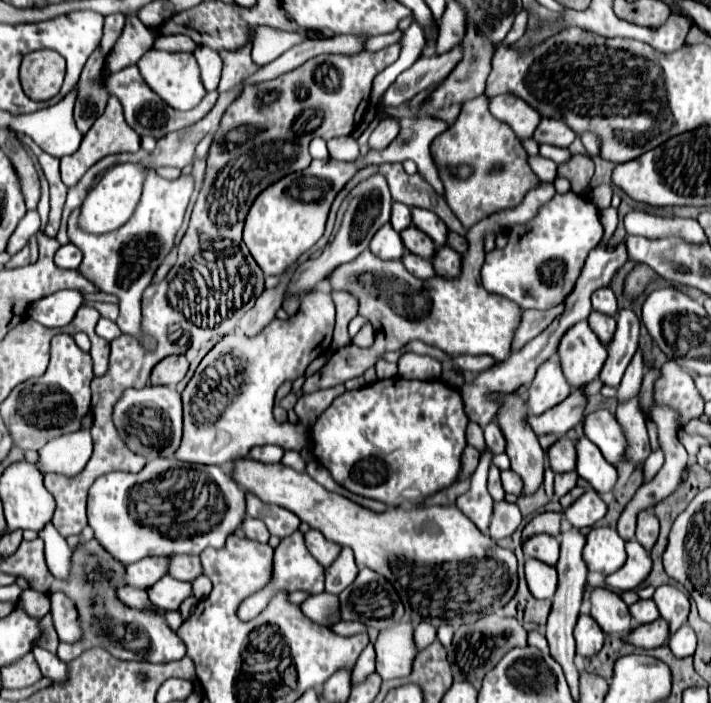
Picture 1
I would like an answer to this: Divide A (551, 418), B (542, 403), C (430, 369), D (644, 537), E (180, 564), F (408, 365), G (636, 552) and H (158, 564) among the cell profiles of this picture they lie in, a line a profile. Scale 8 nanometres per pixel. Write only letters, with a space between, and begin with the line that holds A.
A
B
C F
D
E
G
H

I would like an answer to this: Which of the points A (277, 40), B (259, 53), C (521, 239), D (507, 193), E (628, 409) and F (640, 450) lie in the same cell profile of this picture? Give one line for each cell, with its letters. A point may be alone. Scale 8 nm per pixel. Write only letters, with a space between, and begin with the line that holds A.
A B
C
D
E F

